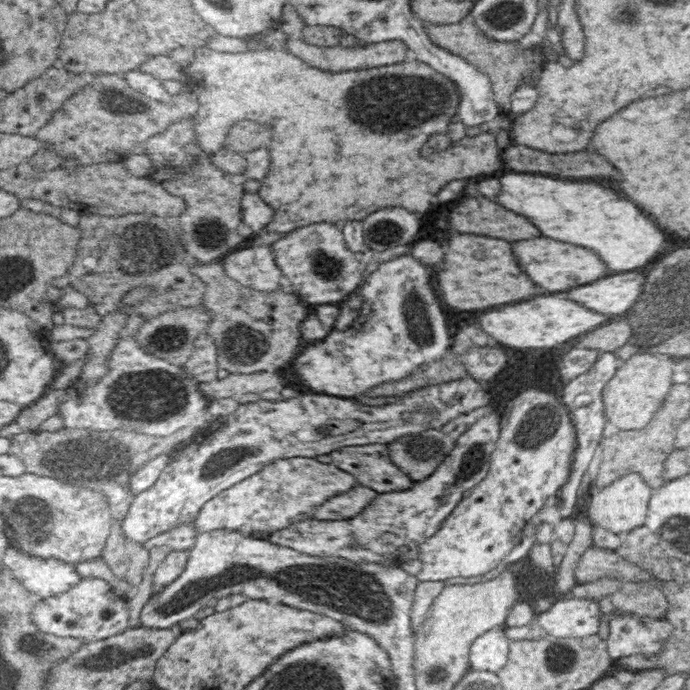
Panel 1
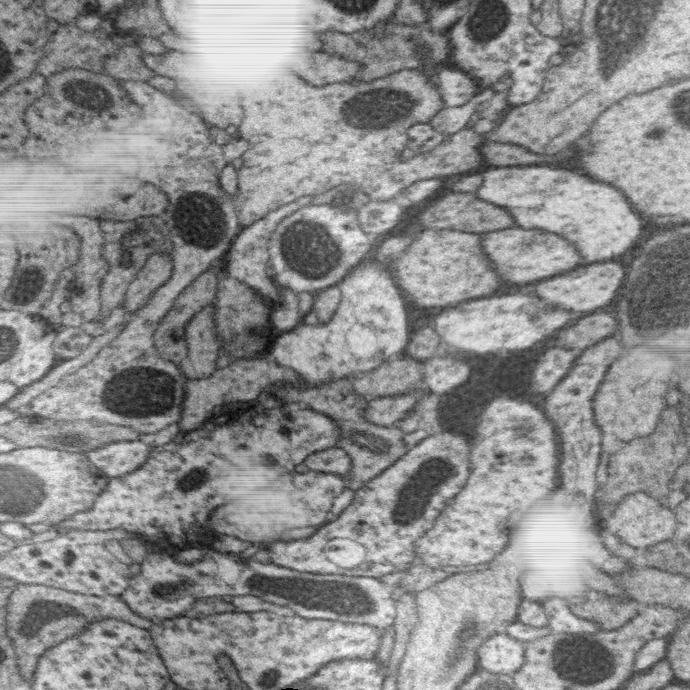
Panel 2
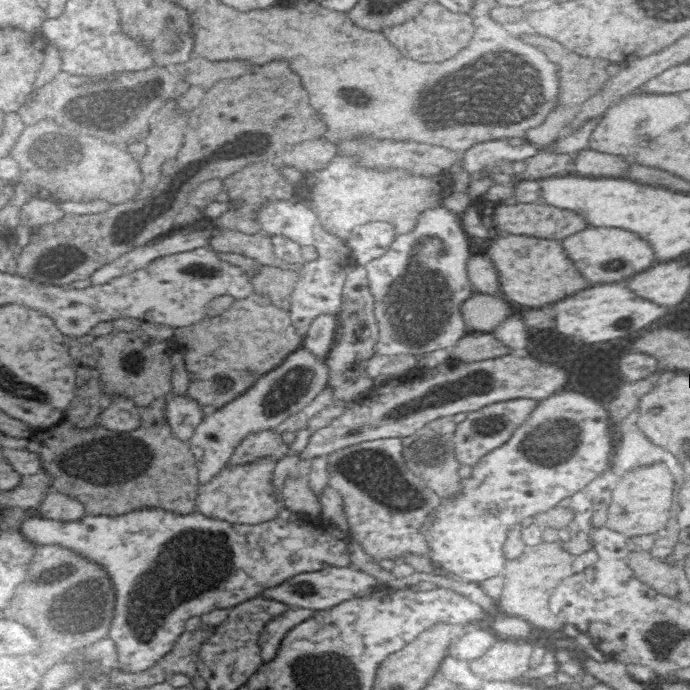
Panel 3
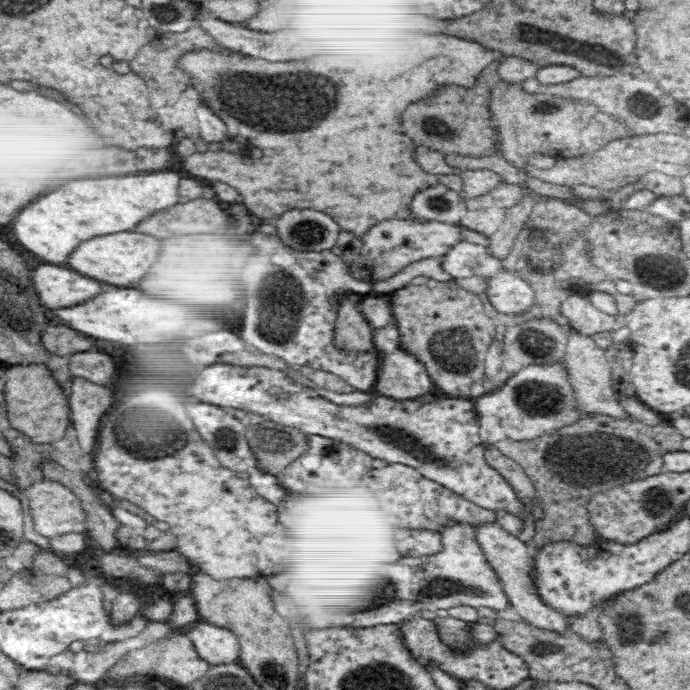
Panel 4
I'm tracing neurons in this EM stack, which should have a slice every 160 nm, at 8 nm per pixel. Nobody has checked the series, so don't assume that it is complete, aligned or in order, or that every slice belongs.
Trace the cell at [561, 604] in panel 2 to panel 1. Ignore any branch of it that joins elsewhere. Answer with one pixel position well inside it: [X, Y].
[580, 619]

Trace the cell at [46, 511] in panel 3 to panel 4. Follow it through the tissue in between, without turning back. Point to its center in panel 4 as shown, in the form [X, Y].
[626, 514]

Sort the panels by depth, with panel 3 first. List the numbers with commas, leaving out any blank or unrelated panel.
3, 4, 1, 2

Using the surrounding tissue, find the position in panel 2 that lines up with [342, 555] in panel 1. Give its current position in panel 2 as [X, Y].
[335, 564]

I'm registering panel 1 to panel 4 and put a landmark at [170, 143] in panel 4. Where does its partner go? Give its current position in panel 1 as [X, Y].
[521, 145]

